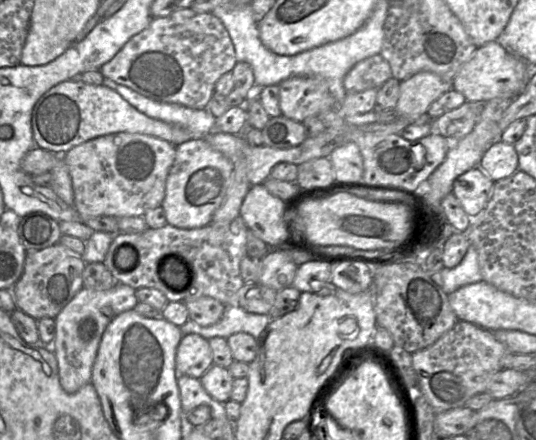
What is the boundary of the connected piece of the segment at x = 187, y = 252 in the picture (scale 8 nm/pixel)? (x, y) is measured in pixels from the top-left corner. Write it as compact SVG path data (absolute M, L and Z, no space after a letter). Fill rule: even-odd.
M241 216L231 222L210 223L194 229L180 229L166 224L158 229L148 228L142 233L117 233L108 249L103 264L118 283L133 289L154 288L169 302L187 303L203 296L212 297L225 306L239 306L238 292L244 285L240 263L247 255L248 227ZM174 254L186 264L191 264L193 281L183 292L168 289L159 277L161 258Z

